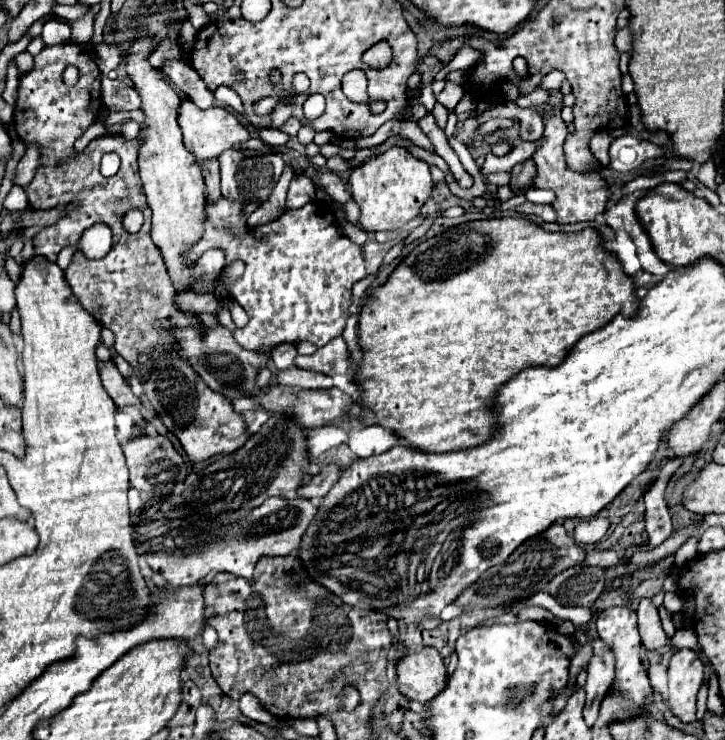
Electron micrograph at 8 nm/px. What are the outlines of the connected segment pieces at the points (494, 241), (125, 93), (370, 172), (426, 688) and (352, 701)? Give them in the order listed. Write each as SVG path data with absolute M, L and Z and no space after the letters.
M490 218L476 220L454 226L434 238L420 242L388 276L386 284L374 290L368 296L368 302L362 306L358 320L358 344L364 358L358 364L358 372L354 382L362 394L362 408L370 408L376 414L376 422L382 428L392 430L396 436L404 438L414 450L420 452L454 452L464 448L474 448L484 444L496 434L494 426L494 410L490 408L490 400L498 392L498 388L510 380L514 374L522 372L530 366L558 366L568 356L570 348L586 334L606 326L616 314L632 316L638 310L640 300L634 296L632 278L628 278L622 270L618 258L606 252L600 244L600 236L594 230L582 230L578 234L562 234L562 232L544 232L540 226L530 224L526 218Z
M106 76L102 78L102 100L112 112L140 108L140 96L134 88L126 86L122 80L110 80Z
M392 146L384 154L366 160L358 168L352 170L350 180L350 194L354 202L360 206L360 220L358 224L366 232L380 232L380 230L400 230L406 222L420 214L422 204L432 194L432 178L430 166L418 158L414 158L408 150Z
M436 648L404 654L396 664L396 688L412 702L428 702L446 688L444 660Z
M348 686L344 688L344 710L354 710L360 702L360 694L354 686Z

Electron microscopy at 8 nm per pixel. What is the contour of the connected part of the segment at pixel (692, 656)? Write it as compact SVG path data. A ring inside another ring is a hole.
M682 648L670 660L668 706L684 724L696 720L696 694L704 680L704 664L694 650Z

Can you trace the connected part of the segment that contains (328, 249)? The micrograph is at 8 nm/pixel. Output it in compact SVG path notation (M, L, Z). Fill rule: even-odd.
M308 202L298 210L286 210L278 220L266 226L248 228L246 234L240 236L236 236L230 230L230 226L216 228L206 220L204 236L200 236L194 248L190 248L184 254L184 264L186 266L196 264L198 258L210 248L220 248L226 256L226 264L232 264L236 260L242 260L246 264L244 274L228 286L228 296L236 300L250 316L250 322L244 328L234 330L236 342L246 350L258 350L260 346L274 348L284 342L294 344L302 340L310 340L316 346L328 344L332 338L344 332L348 308L352 304L352 286L366 276L362 248L350 242L346 236L342 238L332 208L322 206L318 202Z

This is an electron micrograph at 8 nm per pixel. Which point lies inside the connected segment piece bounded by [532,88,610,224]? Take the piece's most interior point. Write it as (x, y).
(582, 196)

